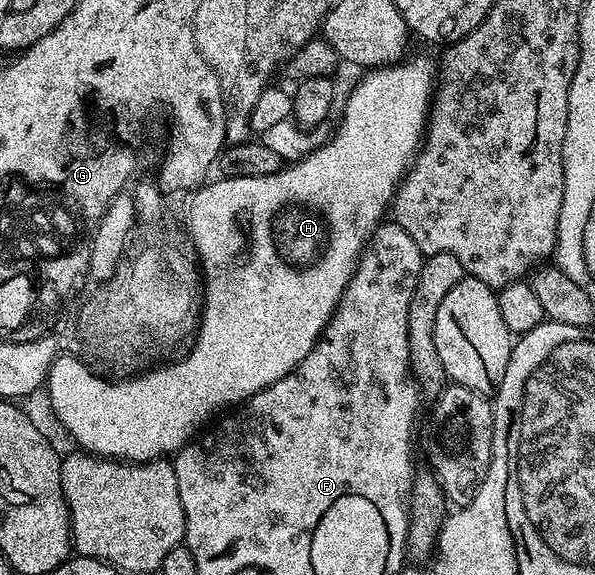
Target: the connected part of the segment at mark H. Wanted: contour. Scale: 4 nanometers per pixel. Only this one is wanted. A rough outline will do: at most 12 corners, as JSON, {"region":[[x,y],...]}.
{"region":[[438,67],[369,70],[328,142],[186,226],[196,355],[57,354],[79,450],[171,456],[324,332],[424,138]]}

